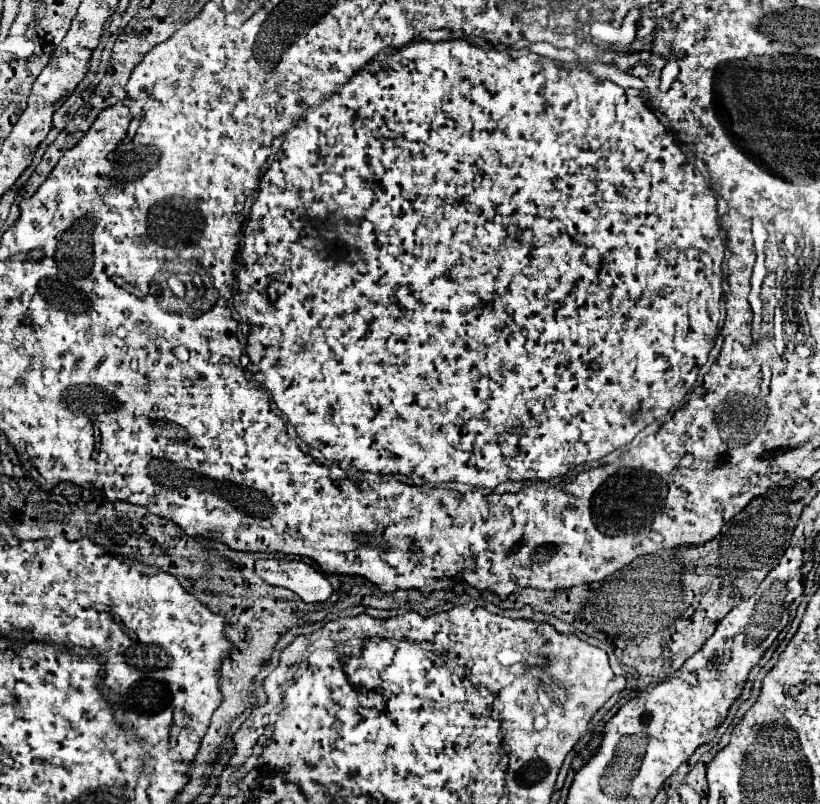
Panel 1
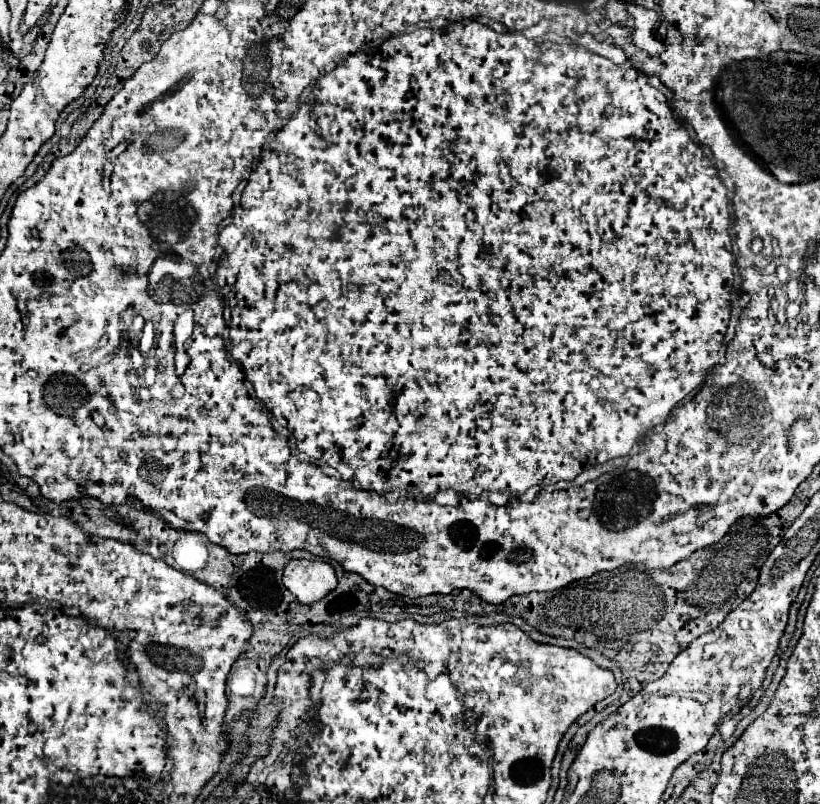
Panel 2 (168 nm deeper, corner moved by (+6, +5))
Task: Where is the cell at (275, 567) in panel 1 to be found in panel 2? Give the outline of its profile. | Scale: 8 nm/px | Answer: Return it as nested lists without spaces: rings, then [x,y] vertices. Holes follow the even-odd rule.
[[[291,560],[285,564],[283,584],[301,604],[313,604],[337,586],[337,578],[323,560]]]

